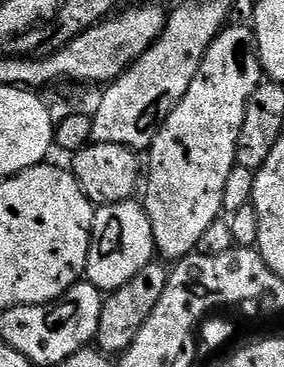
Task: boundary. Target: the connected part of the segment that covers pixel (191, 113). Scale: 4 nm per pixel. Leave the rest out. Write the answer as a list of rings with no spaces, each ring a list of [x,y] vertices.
[[[240,22],[234,23],[233,26],[234,28],[232,28],[232,26],[222,28],[221,33],[213,40],[213,44],[209,47],[207,54],[203,58],[201,69],[195,74],[191,86],[187,86],[187,94],[185,94],[182,101],[171,110],[167,119],[162,122],[162,126],[158,130],[157,136],[153,140],[153,144],[147,149],[147,155],[149,155],[147,178],[149,174],[149,181],[147,181],[146,184],[144,181],[143,184],[143,192],[145,188],[143,207],[147,214],[147,218],[151,222],[154,249],[169,262],[176,262],[182,260],[185,256],[196,253],[199,238],[203,238],[203,233],[207,231],[207,226],[211,226],[211,222],[215,222],[222,215],[223,186],[227,186],[227,174],[231,174],[234,164],[237,163],[237,143],[239,142],[239,130],[243,126],[243,114],[247,110],[247,102],[251,98],[251,94],[255,94],[257,87],[263,83],[261,60],[257,57],[257,40],[253,36],[252,27],[246,26],[244,23]]]

